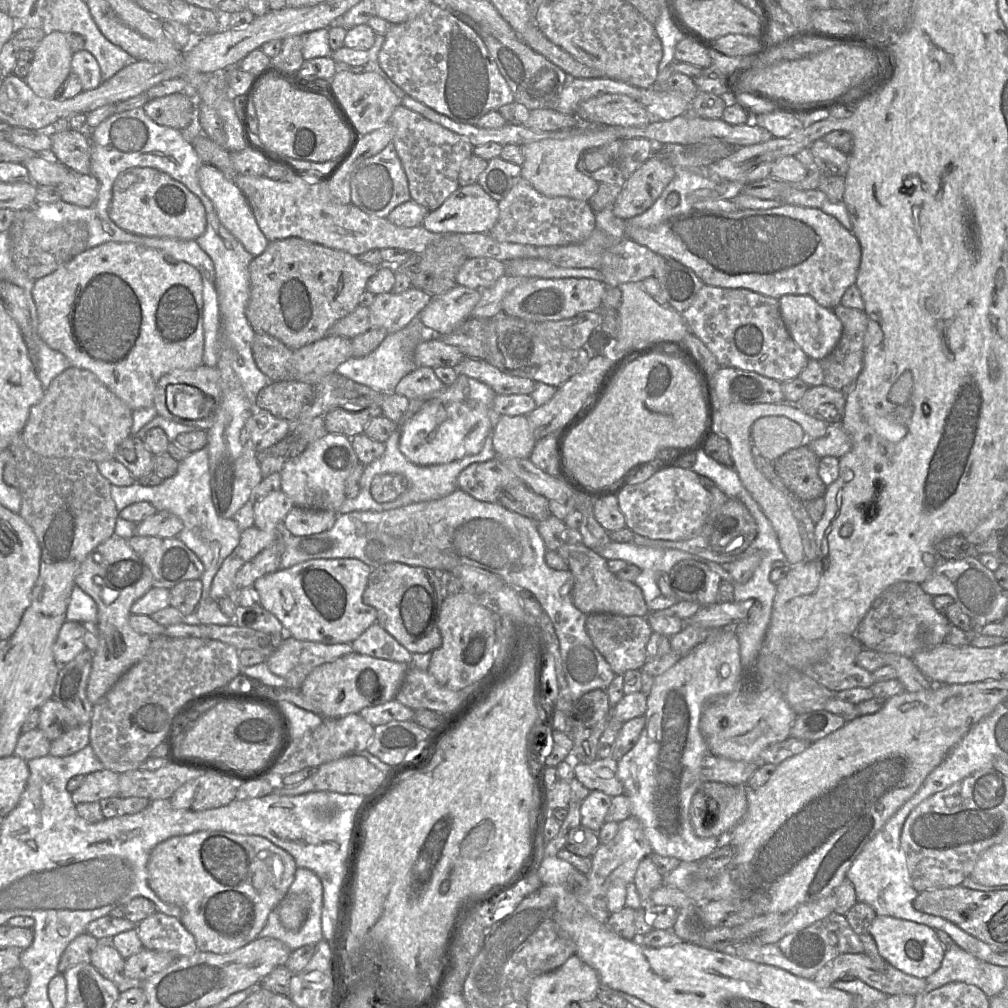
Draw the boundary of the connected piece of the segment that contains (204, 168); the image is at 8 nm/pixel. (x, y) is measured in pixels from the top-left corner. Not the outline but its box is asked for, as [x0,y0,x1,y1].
[197,164,270,257]

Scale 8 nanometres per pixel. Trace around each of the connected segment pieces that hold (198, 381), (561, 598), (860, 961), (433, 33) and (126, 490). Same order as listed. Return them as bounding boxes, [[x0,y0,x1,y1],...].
[[154,365,221,431],[280,489,616,701],[814,953,926,996],[378,3,514,126],[110,447,241,626]]

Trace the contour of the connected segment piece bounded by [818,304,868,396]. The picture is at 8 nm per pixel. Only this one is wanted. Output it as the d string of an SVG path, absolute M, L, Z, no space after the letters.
M838 305L833 309L843 326L836 347L820 361L824 384L846 396L853 390L863 368L864 337L868 318L864 311Z

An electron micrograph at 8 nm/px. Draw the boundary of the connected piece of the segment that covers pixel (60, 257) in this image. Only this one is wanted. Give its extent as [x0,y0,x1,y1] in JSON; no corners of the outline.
[7,208,88,280]

